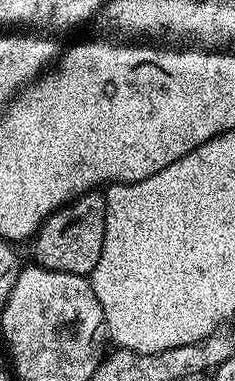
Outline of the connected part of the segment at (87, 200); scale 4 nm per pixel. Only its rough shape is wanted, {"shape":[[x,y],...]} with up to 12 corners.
{"shape":[[105,195],[56,209],[32,238],[42,269],[89,277],[103,255]]}

